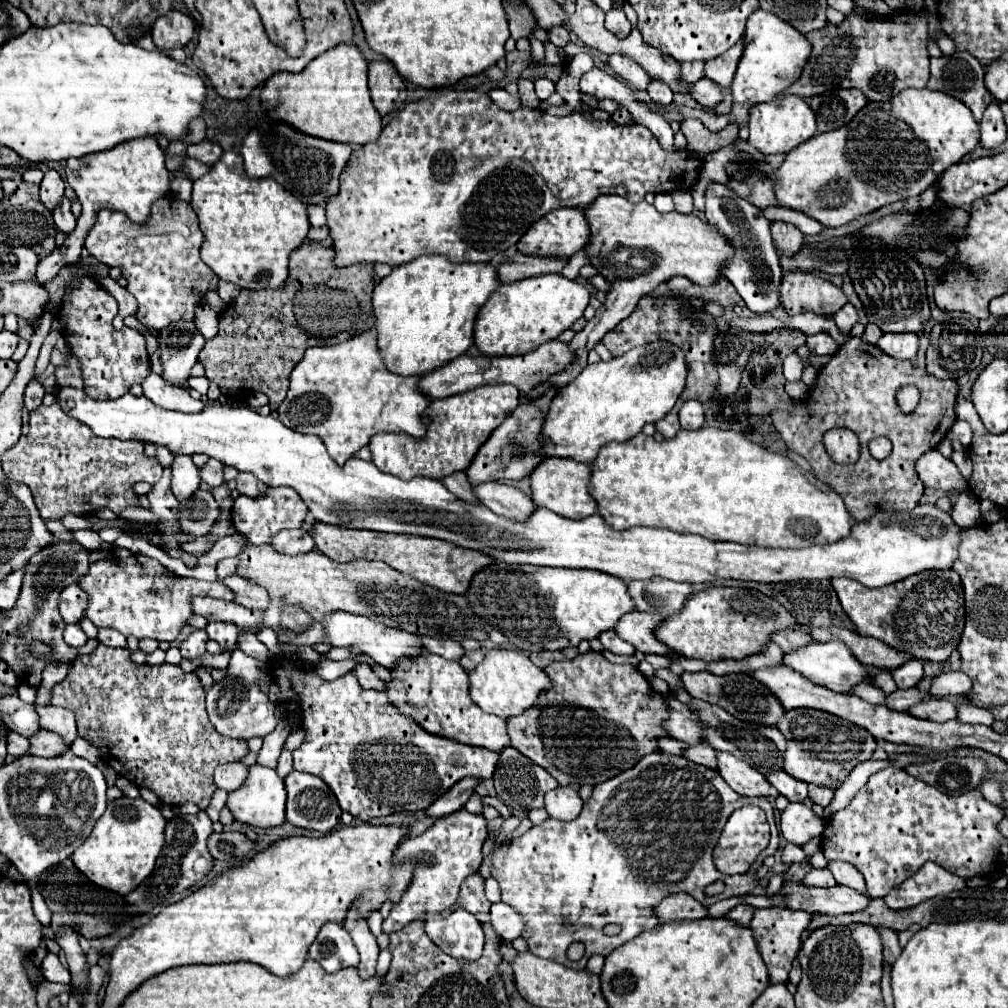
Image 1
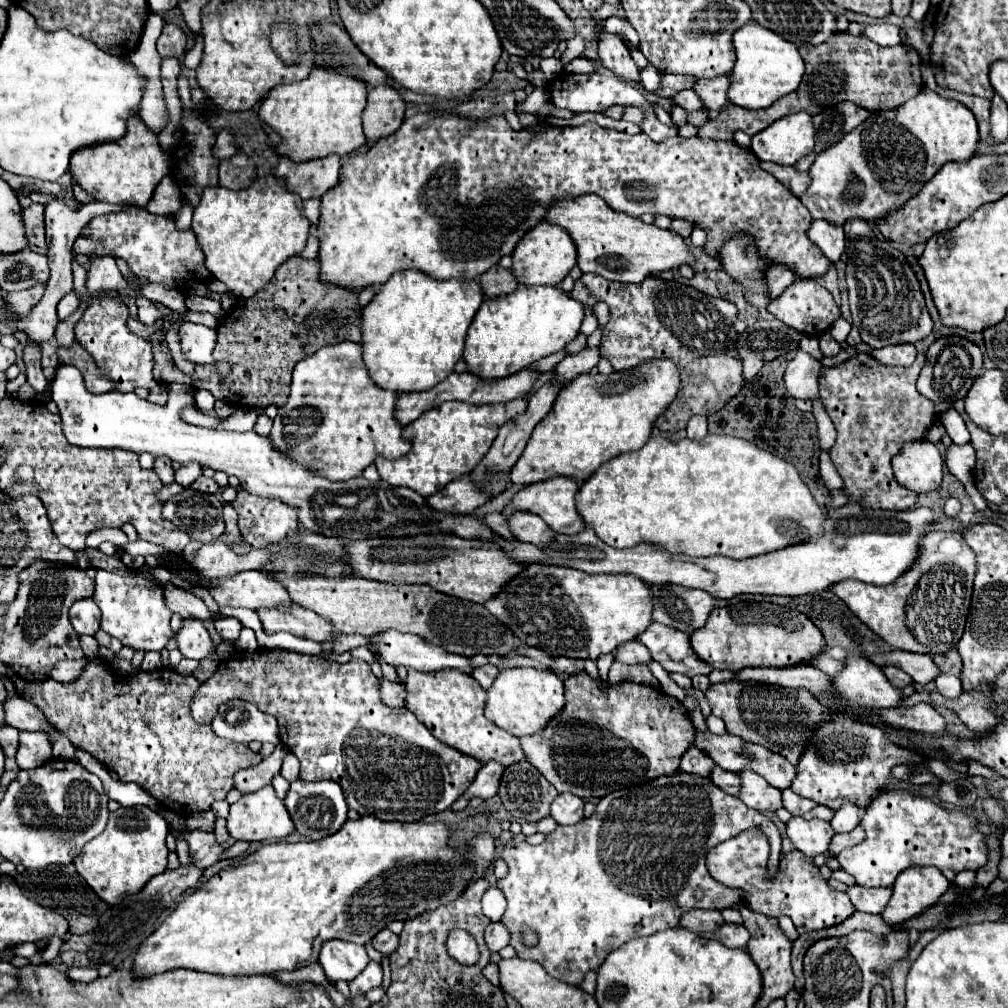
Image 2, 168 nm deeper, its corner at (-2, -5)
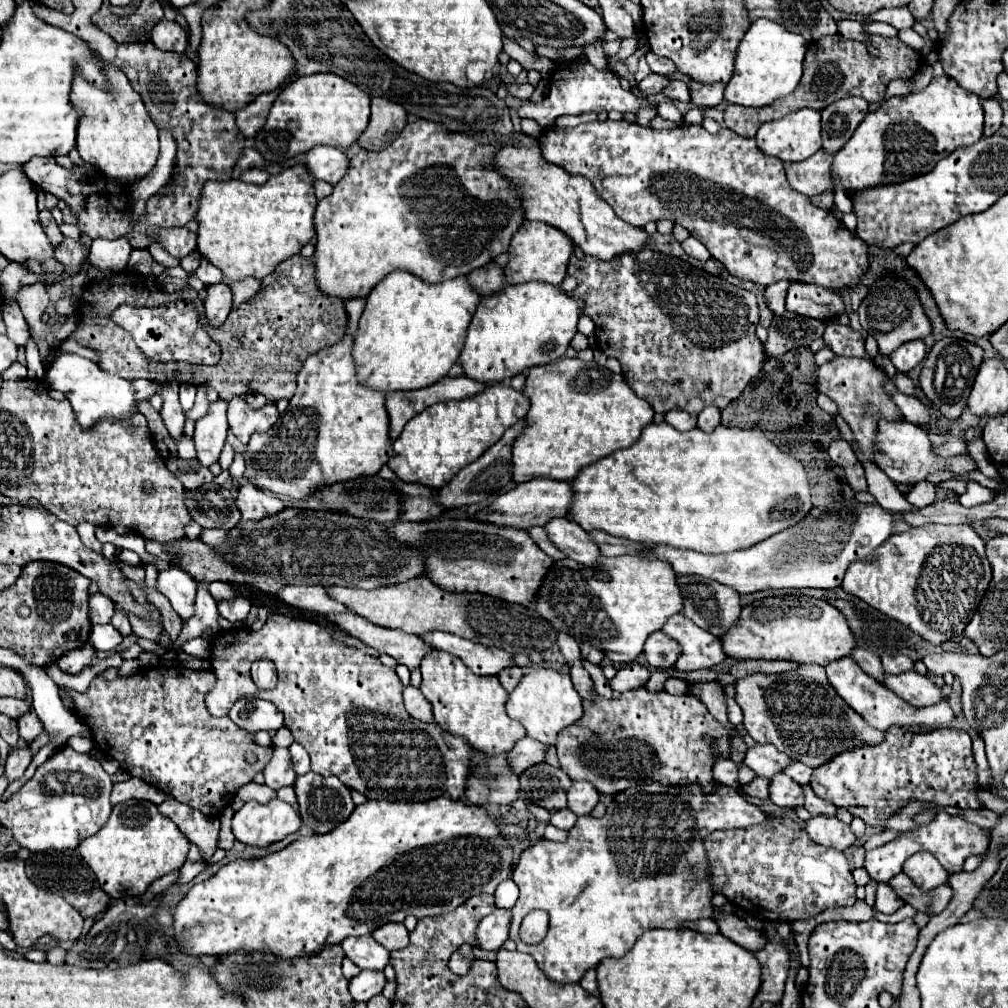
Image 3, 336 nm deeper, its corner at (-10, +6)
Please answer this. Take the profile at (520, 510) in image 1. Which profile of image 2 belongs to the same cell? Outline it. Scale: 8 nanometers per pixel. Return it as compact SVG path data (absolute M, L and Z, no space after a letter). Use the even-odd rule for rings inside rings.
M525 510L511 512L511 516L507 518L507 524L509 524L509 530L523 542L547 544L547 540L555 536L555 532L537 514L525 512Z

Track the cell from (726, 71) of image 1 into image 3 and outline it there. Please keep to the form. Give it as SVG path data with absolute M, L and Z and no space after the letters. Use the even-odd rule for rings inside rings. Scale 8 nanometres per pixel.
M699 81L689 83L691 89L691 103L695 107L717 107L723 101L725 85L703 85Z

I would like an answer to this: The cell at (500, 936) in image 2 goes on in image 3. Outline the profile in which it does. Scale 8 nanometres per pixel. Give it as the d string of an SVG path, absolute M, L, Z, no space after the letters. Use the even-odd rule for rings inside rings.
M495 909L493 913L485 915L477 927L477 945L485 951L497 951L507 941L511 923L511 911Z

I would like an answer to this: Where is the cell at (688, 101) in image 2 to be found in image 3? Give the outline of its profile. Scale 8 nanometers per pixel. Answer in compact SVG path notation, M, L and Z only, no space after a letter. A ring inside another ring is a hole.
M669 81L665 87L663 87L663 95L673 99L673 101L689 101L691 95L689 95L689 87L681 81Z

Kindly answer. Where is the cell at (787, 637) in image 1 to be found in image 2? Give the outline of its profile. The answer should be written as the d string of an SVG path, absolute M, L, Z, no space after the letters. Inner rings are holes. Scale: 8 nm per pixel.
M823 648L815 658L807 660L807 664L823 670L825 674L831 676L831 672L835 672L835 668L839 668L839 664L843 664L843 648Z

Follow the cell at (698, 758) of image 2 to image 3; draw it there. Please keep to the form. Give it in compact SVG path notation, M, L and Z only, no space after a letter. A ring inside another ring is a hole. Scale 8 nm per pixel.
M717 759L713 773L719 783L739 789L739 765L733 763L731 759Z

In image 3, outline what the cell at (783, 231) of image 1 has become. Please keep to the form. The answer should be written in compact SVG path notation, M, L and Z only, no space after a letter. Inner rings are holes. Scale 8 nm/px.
M777 281L775 285L765 289L765 303L773 311L773 315L785 313L785 295L787 295L789 285L791 285L789 281Z

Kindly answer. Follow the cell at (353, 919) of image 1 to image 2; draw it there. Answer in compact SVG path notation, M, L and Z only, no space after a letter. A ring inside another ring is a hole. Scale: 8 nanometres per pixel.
M371 960L371 964L367 964L367 968L349 982L349 988L351 992L355 994L365 994L369 992L371 988L377 988L381 986L381 980L383 980L383 970L381 970L381 964Z

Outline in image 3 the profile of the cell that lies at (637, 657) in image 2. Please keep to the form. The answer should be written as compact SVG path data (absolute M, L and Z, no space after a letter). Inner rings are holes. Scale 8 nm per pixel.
M663 631L653 633L647 641L645 641L645 649L643 649L647 663L655 669L669 669L677 663L679 655L681 655L681 647L679 643L675 643L671 637L667 637Z

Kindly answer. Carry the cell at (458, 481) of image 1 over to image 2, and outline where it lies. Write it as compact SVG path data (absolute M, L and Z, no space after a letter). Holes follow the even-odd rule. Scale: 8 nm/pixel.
M489 512L489 514L485 514L485 524L493 530L493 532L499 532L499 536L503 536L503 538L507 538L507 540L513 540L515 536L509 532L509 528L507 528L507 520L505 520L505 516L501 514L501 512Z

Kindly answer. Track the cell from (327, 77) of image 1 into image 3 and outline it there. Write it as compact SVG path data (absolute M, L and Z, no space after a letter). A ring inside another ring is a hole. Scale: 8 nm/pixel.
M317 73L291 81L271 107L265 127L255 135L255 149L269 163L281 163L281 157L307 153L317 145L349 147L369 123L369 95L357 85L347 83L333 73Z

